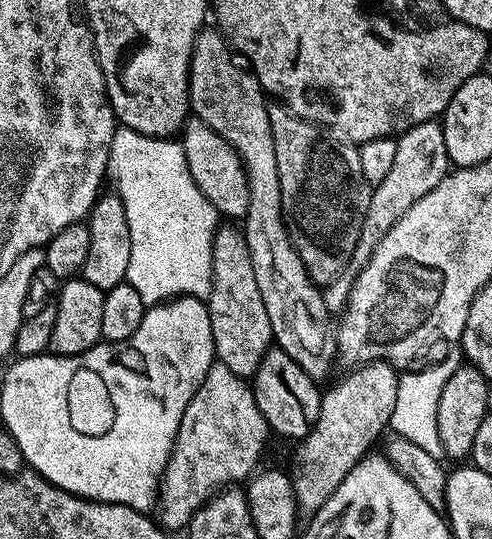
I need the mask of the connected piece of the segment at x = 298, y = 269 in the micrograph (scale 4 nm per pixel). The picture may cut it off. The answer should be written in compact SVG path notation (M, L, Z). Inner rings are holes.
M202 29L194 40L193 54L189 62L189 109L193 116L201 120L207 128L217 132L235 150L245 168L249 203L243 217L243 233L247 248L251 252L251 264L255 268L255 284L259 284L259 296L263 296L263 308L267 308L267 320L271 320L273 342L283 352L287 352L287 356L291 356L291 360L295 360L295 364L299 364L299 368L303 368L307 376L322 380L321 378L332 372L333 361L336 363L339 358L335 322L325 303L324 293L316 283L310 281L309 273L303 268L303 262L299 260L299 254L295 252L289 239L289 231L285 229L285 219L281 216L279 168L275 164L275 140L271 140L267 95L257 83L257 75L252 69L246 68L235 57L221 30L212 29Z

